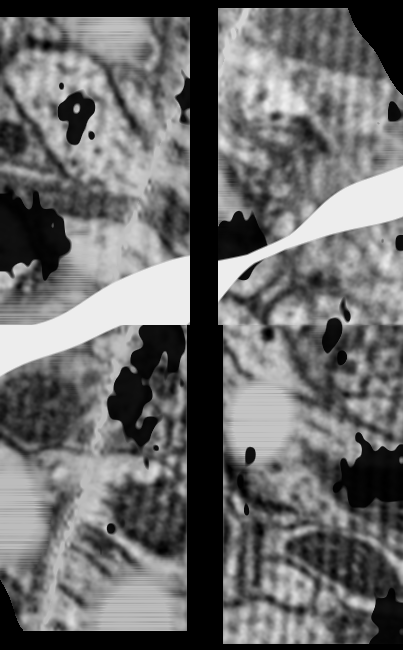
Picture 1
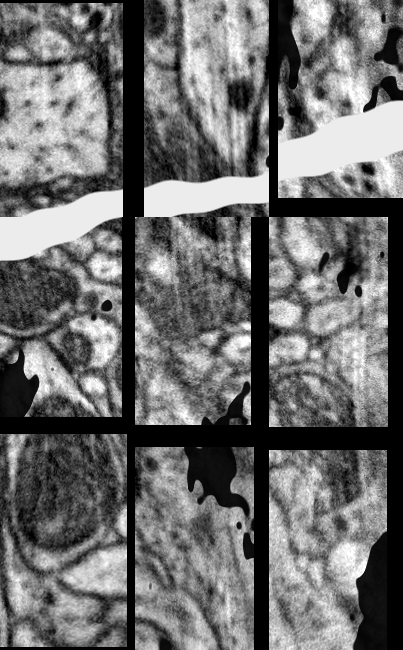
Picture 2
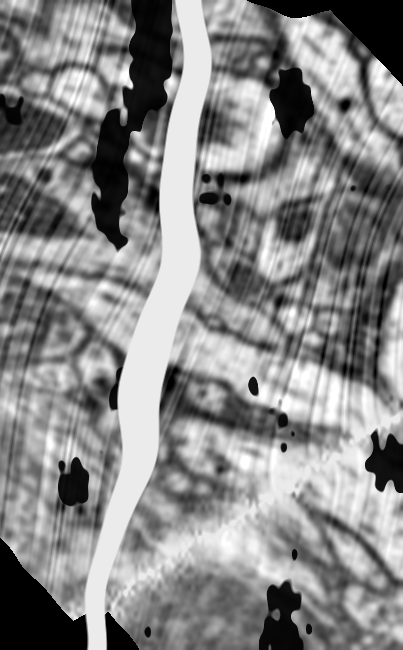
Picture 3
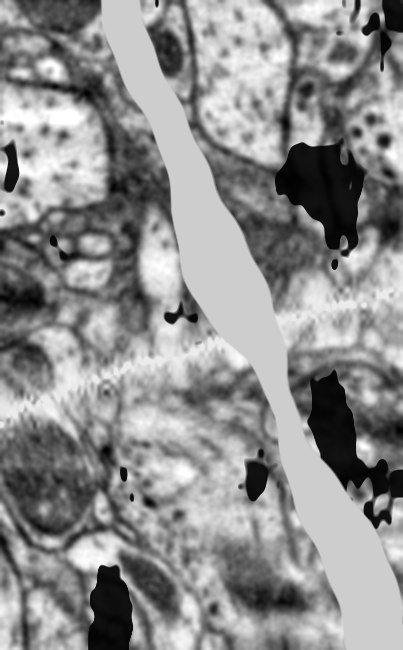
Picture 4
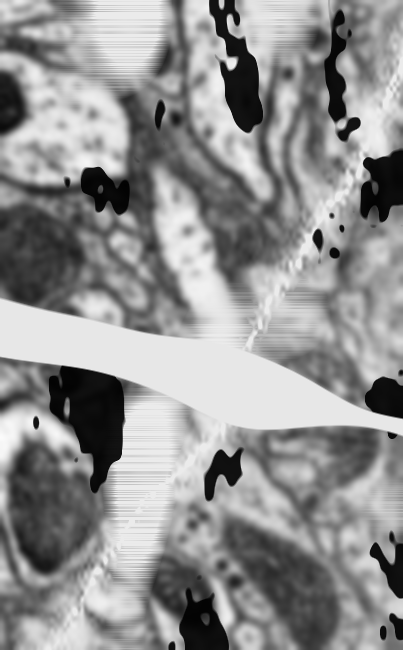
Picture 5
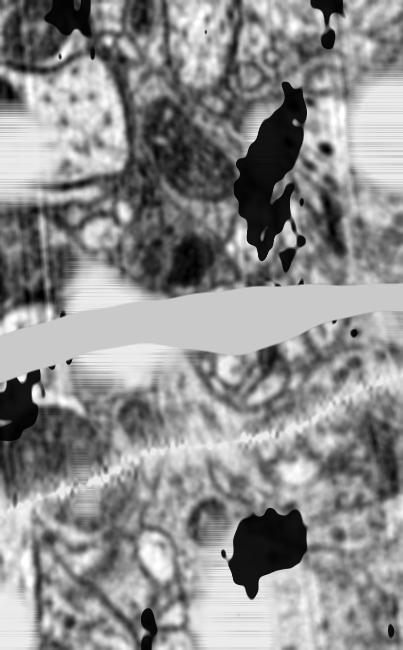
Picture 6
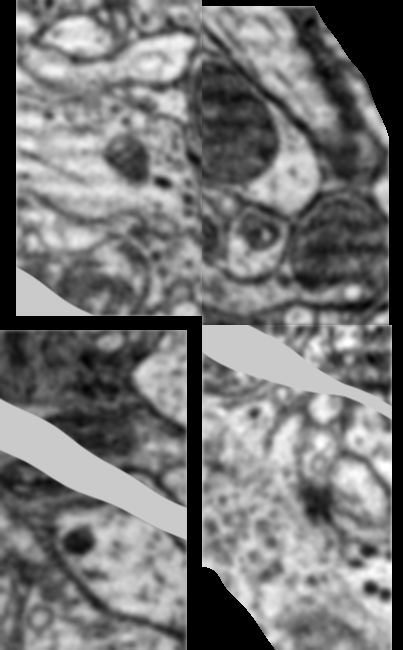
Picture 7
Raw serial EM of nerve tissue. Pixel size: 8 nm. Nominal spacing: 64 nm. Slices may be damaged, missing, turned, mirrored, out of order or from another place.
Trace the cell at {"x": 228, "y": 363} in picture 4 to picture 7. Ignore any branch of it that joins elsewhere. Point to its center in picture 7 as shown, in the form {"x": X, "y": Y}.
{"x": 346, "y": 333}

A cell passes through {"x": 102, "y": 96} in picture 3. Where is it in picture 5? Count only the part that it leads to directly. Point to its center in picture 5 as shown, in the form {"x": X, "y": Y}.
{"x": 106, "y": 597}

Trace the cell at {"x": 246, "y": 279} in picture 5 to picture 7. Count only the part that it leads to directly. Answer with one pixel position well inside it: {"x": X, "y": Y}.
{"x": 324, "y": 406}

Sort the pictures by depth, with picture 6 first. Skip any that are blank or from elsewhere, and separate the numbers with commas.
6, 7, 2, 4, 5, 1, 3

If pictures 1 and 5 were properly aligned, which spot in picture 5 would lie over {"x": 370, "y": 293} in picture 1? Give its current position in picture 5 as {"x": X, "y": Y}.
{"x": 353, "y": 334}

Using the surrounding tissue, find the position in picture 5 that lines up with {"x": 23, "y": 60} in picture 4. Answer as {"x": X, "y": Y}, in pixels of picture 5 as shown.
{"x": 46, "y": 43}

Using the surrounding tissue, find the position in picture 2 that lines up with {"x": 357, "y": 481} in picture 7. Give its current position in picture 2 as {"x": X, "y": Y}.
{"x": 304, "y": 254}

